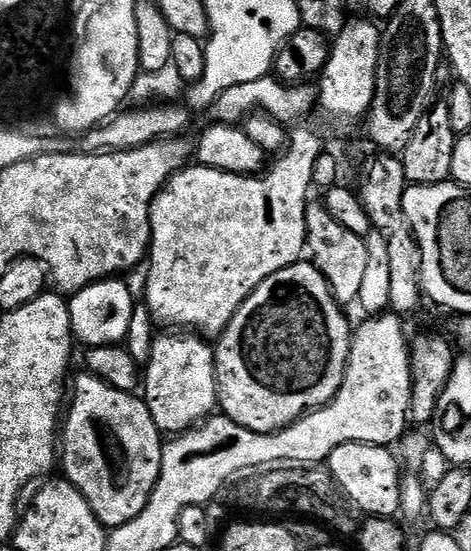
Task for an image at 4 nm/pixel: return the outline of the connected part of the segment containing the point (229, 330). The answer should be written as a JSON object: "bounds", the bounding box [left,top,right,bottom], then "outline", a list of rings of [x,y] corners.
{"bounds":[215,262,354,432],"outline":[[[298,262],[271,274],[251,295],[239,306],[235,318],[231,318],[229,325],[225,327],[215,344],[215,355],[217,357],[217,402],[220,411],[239,426],[243,426],[252,432],[279,432],[288,428],[290,424],[296,423],[302,416],[307,416],[318,408],[324,408],[335,398],[335,394],[343,386],[343,378],[349,361],[349,351],[353,345],[354,329],[349,328],[349,320],[345,317],[346,309],[338,304],[329,288],[329,283],[323,278],[323,274],[312,262]]]}

